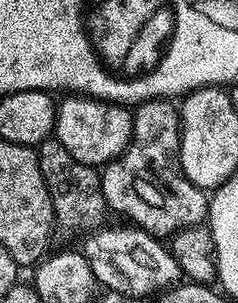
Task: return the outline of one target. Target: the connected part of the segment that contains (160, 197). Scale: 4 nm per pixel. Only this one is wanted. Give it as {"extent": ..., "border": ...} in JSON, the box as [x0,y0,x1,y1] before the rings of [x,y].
{"extent":[100,99,210,239],"border":[[[153,99],[139,102],[135,106],[132,114],[132,144],[121,157],[103,166],[100,182],[109,210],[113,214],[125,213],[129,217],[125,218],[135,228],[145,229],[152,237],[168,239],[186,227],[205,224],[210,197],[205,190],[184,177],[180,166],[180,111],[171,100]]]}

